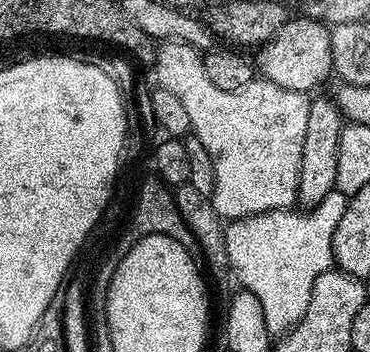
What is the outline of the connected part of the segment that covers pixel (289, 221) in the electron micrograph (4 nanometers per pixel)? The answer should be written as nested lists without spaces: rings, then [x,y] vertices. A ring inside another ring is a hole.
[[[336,188],[324,196],[321,204],[302,212],[306,214],[297,214],[297,209],[287,208],[225,223],[233,277],[242,281],[241,289],[260,300],[270,335],[285,335],[302,319],[312,300],[312,284],[316,284],[316,276],[335,265],[336,226],[340,224],[340,216],[344,216],[347,201],[347,195]]]

